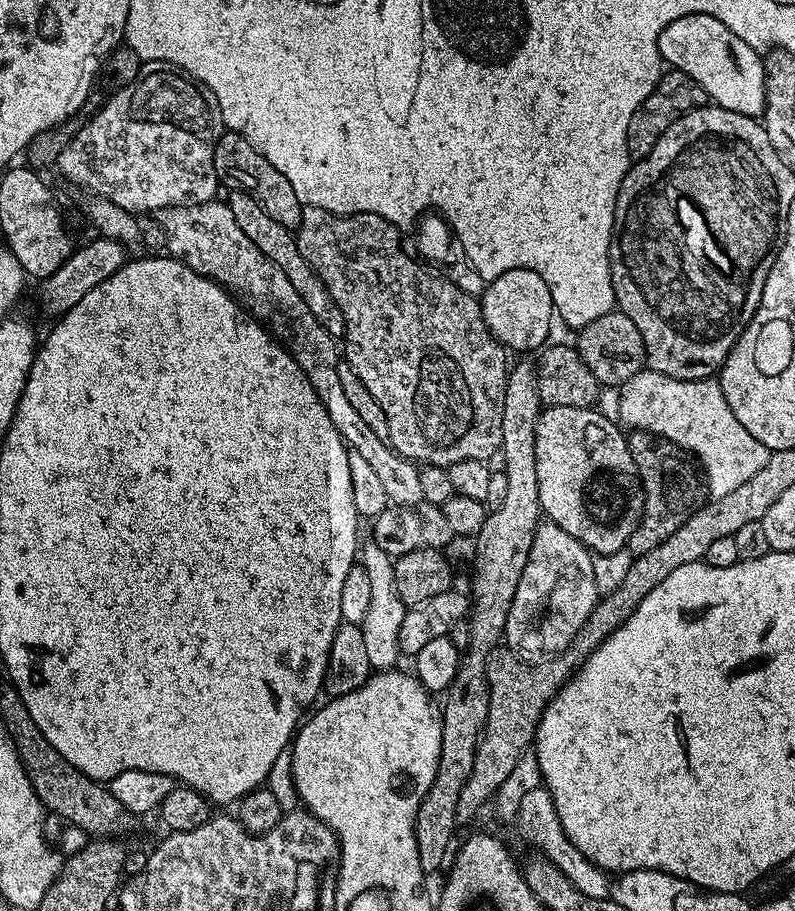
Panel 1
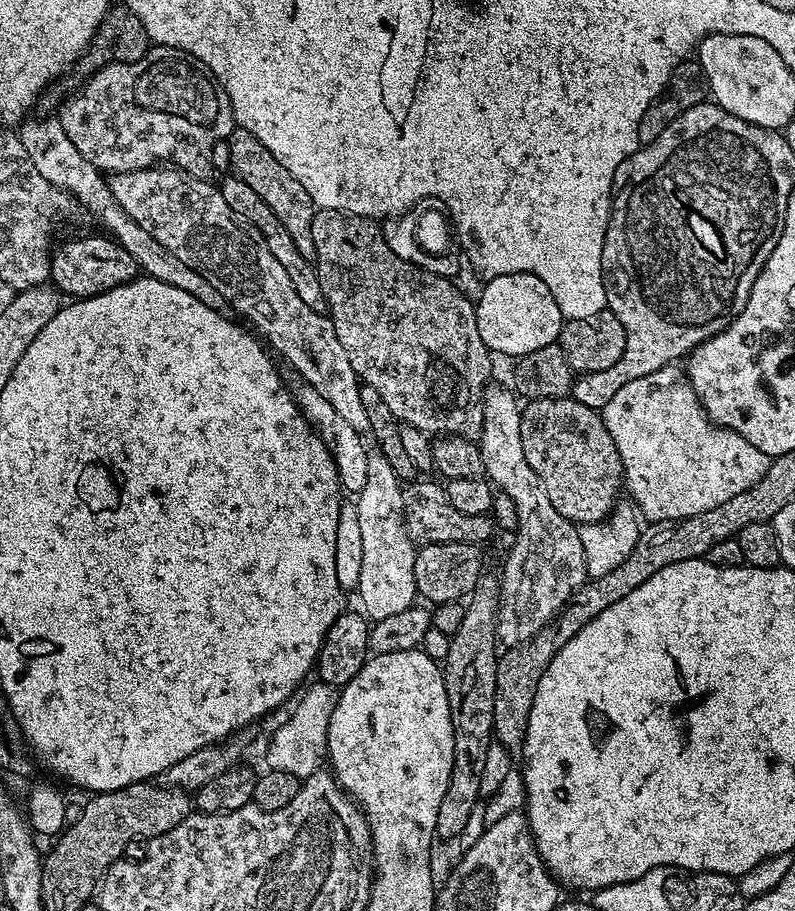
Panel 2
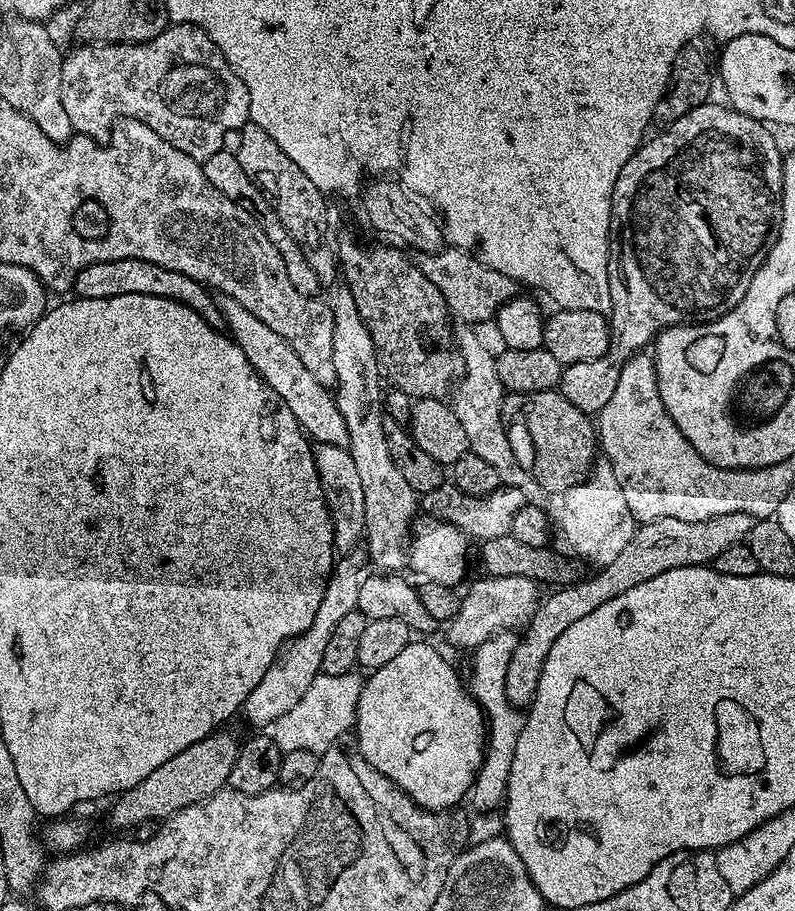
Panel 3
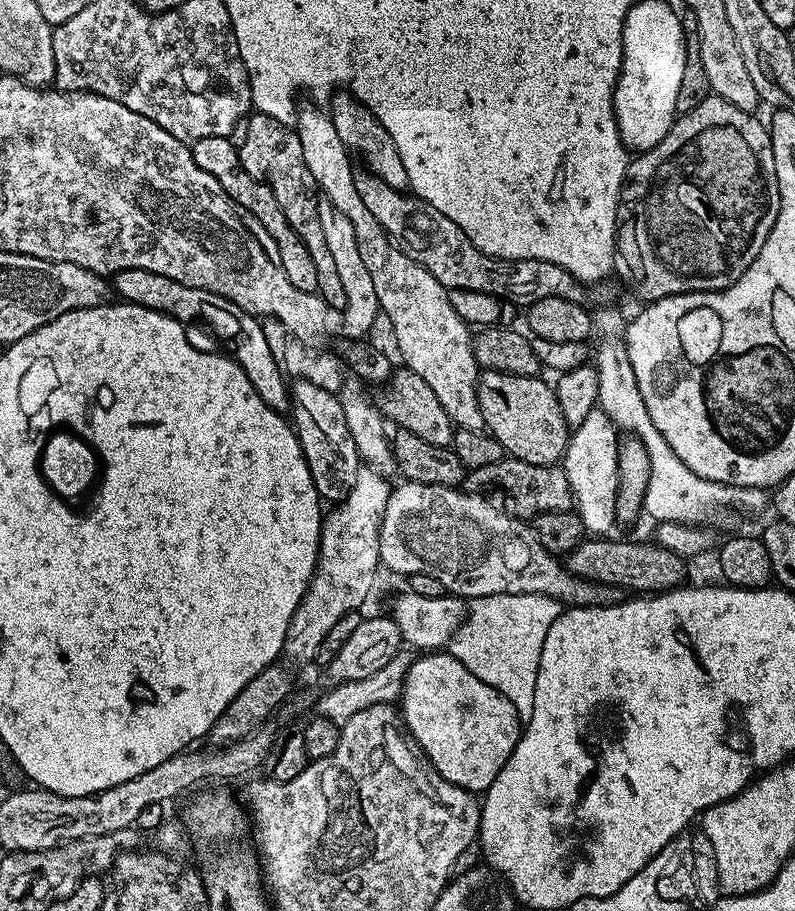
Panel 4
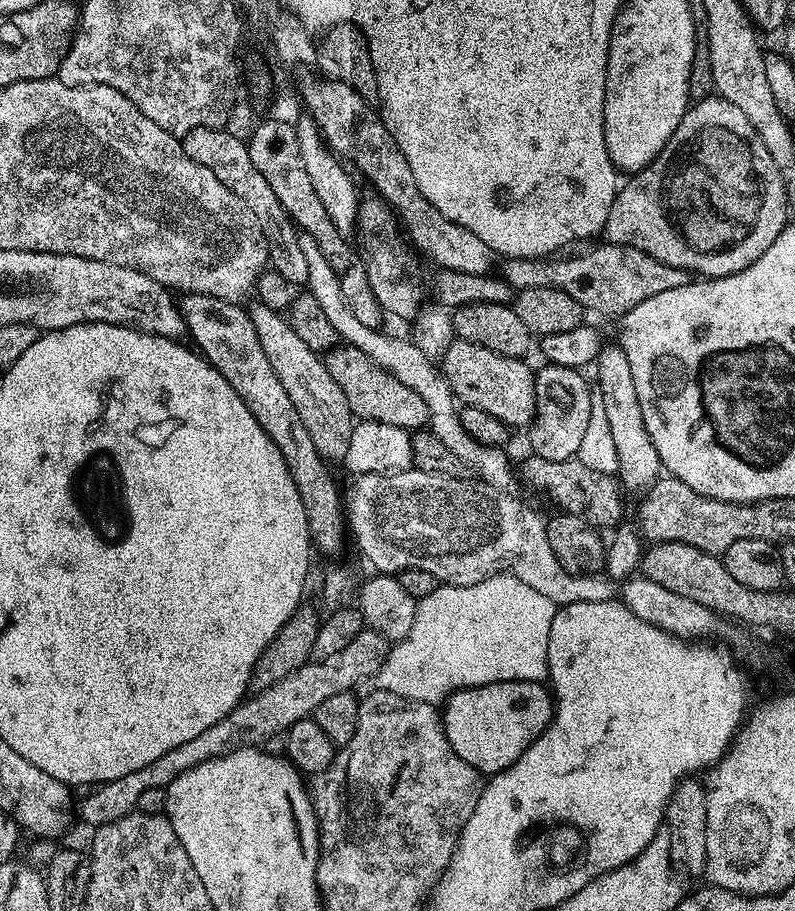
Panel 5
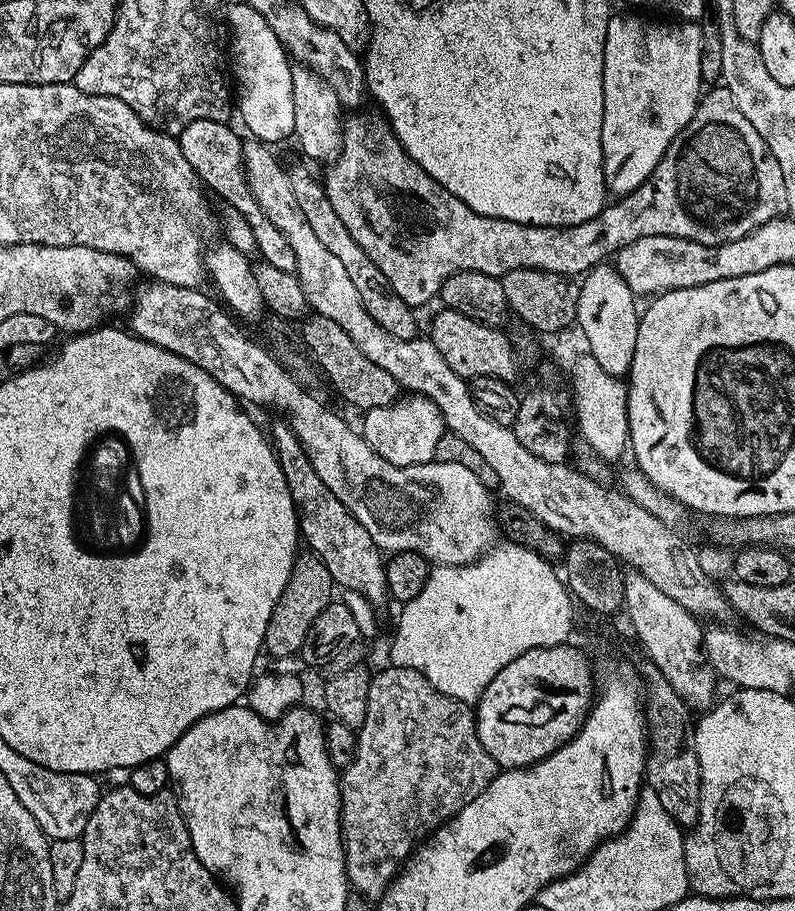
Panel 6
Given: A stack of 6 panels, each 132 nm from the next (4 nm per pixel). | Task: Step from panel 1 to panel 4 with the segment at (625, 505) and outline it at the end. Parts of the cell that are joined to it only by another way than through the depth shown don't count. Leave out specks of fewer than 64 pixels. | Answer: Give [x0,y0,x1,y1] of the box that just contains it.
[476,370,570,466]

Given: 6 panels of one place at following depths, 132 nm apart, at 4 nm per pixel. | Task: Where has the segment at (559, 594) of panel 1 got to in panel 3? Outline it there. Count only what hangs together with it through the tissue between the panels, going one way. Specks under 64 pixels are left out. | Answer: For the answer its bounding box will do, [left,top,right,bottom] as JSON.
[442,326,542,650]

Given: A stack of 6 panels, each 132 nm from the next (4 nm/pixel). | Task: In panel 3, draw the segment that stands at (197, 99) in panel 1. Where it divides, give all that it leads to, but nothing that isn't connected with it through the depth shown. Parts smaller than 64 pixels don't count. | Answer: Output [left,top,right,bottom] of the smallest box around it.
[62,23,250,162]

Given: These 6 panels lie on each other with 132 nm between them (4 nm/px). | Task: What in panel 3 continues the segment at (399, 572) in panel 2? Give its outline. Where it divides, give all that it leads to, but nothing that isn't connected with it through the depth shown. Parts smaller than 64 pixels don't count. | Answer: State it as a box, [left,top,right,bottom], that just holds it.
[330,286,418,574]

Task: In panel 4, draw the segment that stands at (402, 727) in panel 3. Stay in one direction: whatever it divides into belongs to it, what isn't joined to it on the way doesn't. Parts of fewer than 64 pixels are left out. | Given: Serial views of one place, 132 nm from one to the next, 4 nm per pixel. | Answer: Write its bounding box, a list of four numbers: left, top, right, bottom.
[398,650,522,794]

